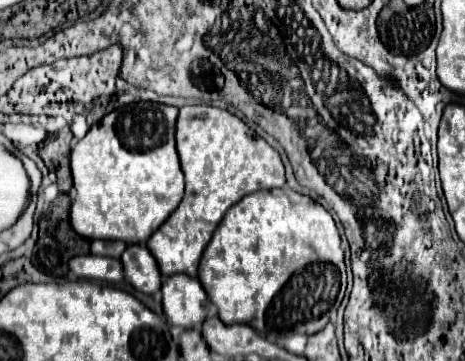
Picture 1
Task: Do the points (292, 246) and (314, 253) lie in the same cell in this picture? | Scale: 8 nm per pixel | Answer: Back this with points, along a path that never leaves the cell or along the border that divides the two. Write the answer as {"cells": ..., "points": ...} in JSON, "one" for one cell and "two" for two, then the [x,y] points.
{"cells":"one","points":[[303,248]]}

